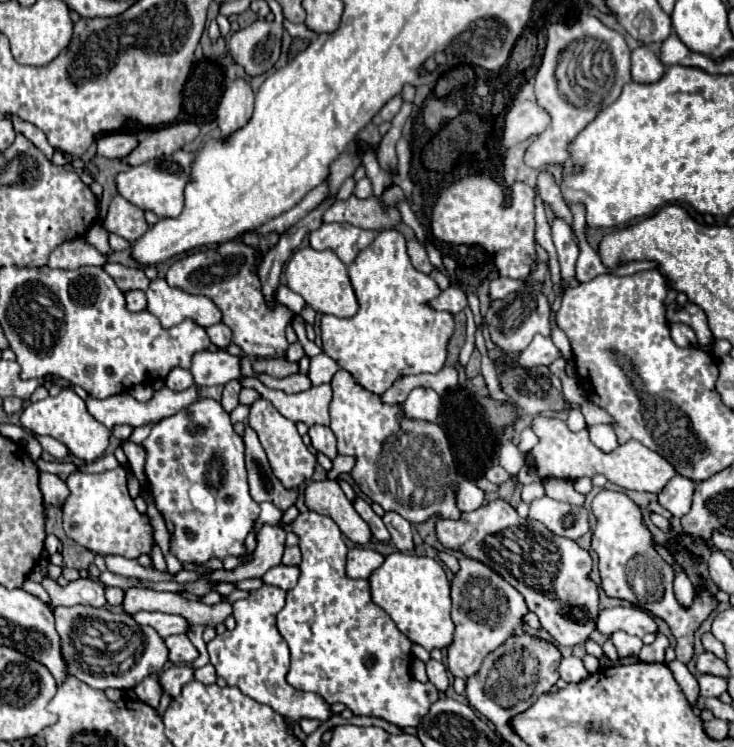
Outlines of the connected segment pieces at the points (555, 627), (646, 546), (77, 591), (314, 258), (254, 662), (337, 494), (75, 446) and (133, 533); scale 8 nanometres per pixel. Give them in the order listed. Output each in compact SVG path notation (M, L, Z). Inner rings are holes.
M492 501L476 511L462 513L458 521L438 519L436 531L446 549L460 549L464 555L486 563L518 589L528 609L538 615L542 627L558 645L574 647L594 631L600 609L598 587L588 577L592 557L576 541L554 535L538 521L518 517L516 509L506 501Z
M600 491L592 501L592 511L596 517L596 529L592 533L592 549L600 559L600 579L602 589L608 597L624 599L634 607L640 607L654 617L668 623L672 635L676 637L676 659L688 663L694 655L694 633L708 619L708 615L718 607L718 599L710 593L708 585L702 583L702 601L694 601L690 607L678 603L674 595L674 569L662 559L654 549L654 539L648 527L642 523L640 507L620 491ZM632 559L632 563L628 563Z
M48 559L40 561L40 571L42 571L42 587L50 595L50 607L72 607L72 605L92 605L92 607L104 607L104 589L100 583L92 579L78 579L70 581L66 587L60 587L54 579L48 577Z
M312 247L296 249L286 271L286 285L304 297L304 301L318 313L330 313L336 317L352 317L358 311L358 301L348 279L346 265L332 253L332 249L316 251Z
M262 585L256 591L250 591L246 599L234 603L236 627L222 635L216 635L208 643L210 663L214 665L218 677L224 677L228 685L240 687L240 691L252 697L258 703L272 707L278 715L290 719L292 723L300 719L318 719L328 721L334 717L330 705L318 693L304 693L288 685L286 675L290 669L290 651L276 629L276 613L286 603L286 591L276 589L274 585Z
M338 481L310 483L304 493L304 501L310 511L328 515L350 541L366 545L372 539L368 523L356 513L354 505L346 499Z
M62 389L56 397L46 397L34 403L28 403L26 409L22 411L22 427L36 433L36 435L50 435L58 441L62 441L70 453L86 463L96 461L98 457L104 455L106 447L108 447L108 437L110 437L110 429L106 425L100 425L100 421L96 421L88 409L84 399L80 399L72 389Z
M122 467L104 473L80 473L68 475L66 485L70 497L64 503L64 531L70 539L84 545L98 555L122 555L136 559L142 553L150 553L154 531L148 515L140 515L126 489L126 473Z

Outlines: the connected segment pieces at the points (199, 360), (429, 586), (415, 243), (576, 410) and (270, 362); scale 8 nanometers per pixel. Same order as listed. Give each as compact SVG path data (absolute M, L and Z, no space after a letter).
M200 351L192 357L192 375L196 385L226 385L240 377L240 359L226 351Z
M394 551L372 573L368 583L372 601L394 619L410 641L422 645L426 651L444 649L452 643L454 623L450 619L450 583L436 559Z
M418 239L408 241L408 257L410 257L412 265L414 265L418 271L422 271L422 273L426 273L426 275L434 271L432 263L428 261L428 255L426 255L426 251L424 251L424 245L422 245Z
M572 407L570 409L570 417L568 417L568 427L572 431L580 431L582 427L586 427L586 421L584 421L584 415L580 411L580 407Z
M286 357L252 359L252 367L256 373L268 373L272 377L288 377L292 373L298 373L298 363L290 363Z

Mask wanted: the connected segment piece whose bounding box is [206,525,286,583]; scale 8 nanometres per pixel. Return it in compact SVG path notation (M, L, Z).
M264 525L258 533L258 545L254 551L254 559L248 563L240 563L234 571L214 571L212 575L206 575L208 579L214 579L216 583L222 581L242 581L250 577L262 577L268 569L282 563L282 553L286 545L286 529L278 525Z

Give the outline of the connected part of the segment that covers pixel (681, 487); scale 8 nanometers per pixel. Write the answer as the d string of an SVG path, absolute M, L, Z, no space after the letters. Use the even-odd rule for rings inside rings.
M672 477L668 485L660 491L658 503L664 505L674 517L684 517L692 507L692 481L686 477Z

